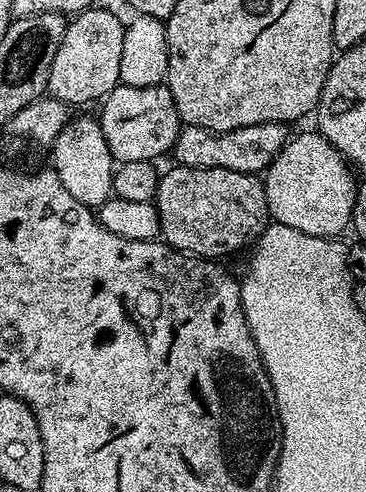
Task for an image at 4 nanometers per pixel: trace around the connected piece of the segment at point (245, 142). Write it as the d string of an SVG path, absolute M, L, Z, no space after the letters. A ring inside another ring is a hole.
M266 122L265 124L249 124L245 128L233 128L229 132L213 132L209 128L197 128L196 126L183 126L175 141L173 158L178 165L189 168L229 168L233 172L245 172L246 174L259 174L266 171L267 165L281 152L283 145L289 141L288 127L282 122Z

